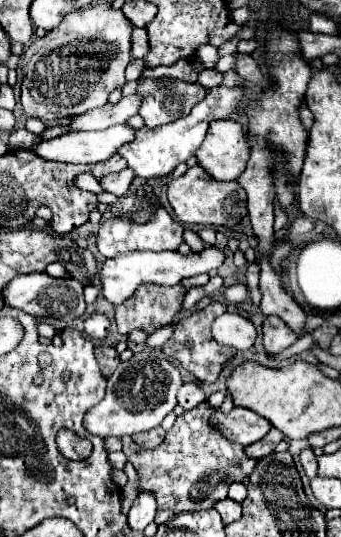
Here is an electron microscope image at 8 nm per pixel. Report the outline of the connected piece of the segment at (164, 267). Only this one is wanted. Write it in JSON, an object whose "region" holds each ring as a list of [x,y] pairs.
{"region":[[[205,247],[199,253],[189,253],[189,255],[181,255],[179,251],[163,251],[163,253],[155,253],[155,251],[131,251],[125,255],[119,255],[115,259],[107,259],[101,267],[101,283],[103,283],[103,293],[105,299],[113,305],[123,303],[127,297],[133,295],[133,291],[143,285],[143,283],[157,283],[157,285],[179,285],[183,279],[187,277],[195,277],[201,273],[209,273],[215,271],[223,265],[225,261],[225,251],[217,249],[217,247]]]}

